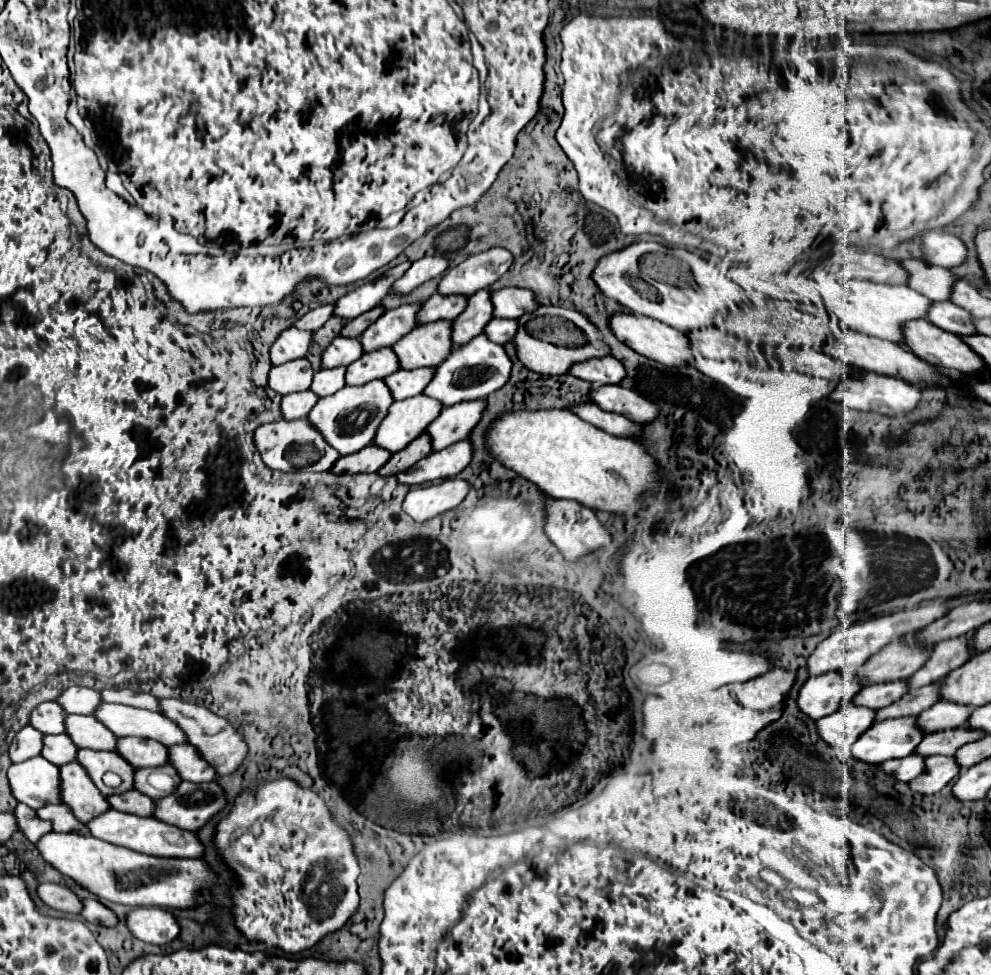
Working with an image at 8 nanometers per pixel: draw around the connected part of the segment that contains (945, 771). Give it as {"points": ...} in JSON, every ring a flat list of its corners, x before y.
{"points":[[929,756,925,762,927,772,909,782,911,790,921,794,937,794,961,772,959,762,953,756]]}

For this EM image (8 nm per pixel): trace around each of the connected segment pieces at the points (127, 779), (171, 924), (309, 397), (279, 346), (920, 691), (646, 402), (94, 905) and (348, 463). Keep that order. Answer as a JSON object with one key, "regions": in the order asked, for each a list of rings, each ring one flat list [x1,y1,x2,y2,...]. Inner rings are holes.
{"regions":[[[81,750,77,756,79,764,89,772,89,776,93,778,93,782,97,784,97,788,105,794,119,794,119,792,129,792,135,788,135,768,131,768,131,764,127,764,127,760,123,760,123,756,119,756,117,752,97,752,97,750],[107,772,115,772,123,778,123,784,119,788,111,788,103,784,103,776]],[[133,908,127,914,127,926,135,938,149,944,169,944,181,934,177,918,163,908]],[[303,390,297,394,287,394,281,400,281,410,283,410,283,418,285,420,297,420,297,418,305,418,307,412,311,412,311,408,317,404,319,396,315,396,315,392,311,390]],[[295,326,283,330,281,336,275,340,275,344,271,346,271,362,277,366,295,358,303,358,307,354,311,340,313,332,299,330]],[[929,684,923,688,915,688,915,692,907,692,901,700,877,712,877,720,897,718,897,716,917,716,919,712,931,708,939,700,939,684]],[[617,384,597,388,595,392,591,392,591,400,607,412,617,412,639,424,651,424,659,420,661,416,659,404,651,402,649,398,641,396,639,392,631,392]],[[87,898,87,900,83,900,83,904,85,904,85,908,83,908,81,916,87,922,99,922,103,926,117,926,119,924,119,916,111,908,107,908,105,904,101,904,99,900]],[[369,444,367,448,351,454,351,456,341,456,337,464,333,466,335,474,357,474,357,472,377,472,387,460,391,452,385,448,379,448,377,444]]]}

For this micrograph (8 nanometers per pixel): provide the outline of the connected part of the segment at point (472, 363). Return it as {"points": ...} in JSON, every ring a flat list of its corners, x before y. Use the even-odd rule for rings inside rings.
{"points":[[479,334,471,342,459,346,457,350,455,348,451,350,447,360,441,366,437,366,435,378,429,382,429,386,423,392,443,402,445,406,453,406,465,400,481,400,507,384,511,376,511,368,513,362,505,352,505,348,487,340,485,334]]}

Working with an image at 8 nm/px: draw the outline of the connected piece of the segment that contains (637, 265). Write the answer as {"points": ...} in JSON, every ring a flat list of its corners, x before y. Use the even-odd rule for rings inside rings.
{"points":[[637,242,603,258,593,274,599,290,635,314,671,324,679,332,715,326,727,308,747,304,751,296,717,266,685,248,667,248,659,242]]}

